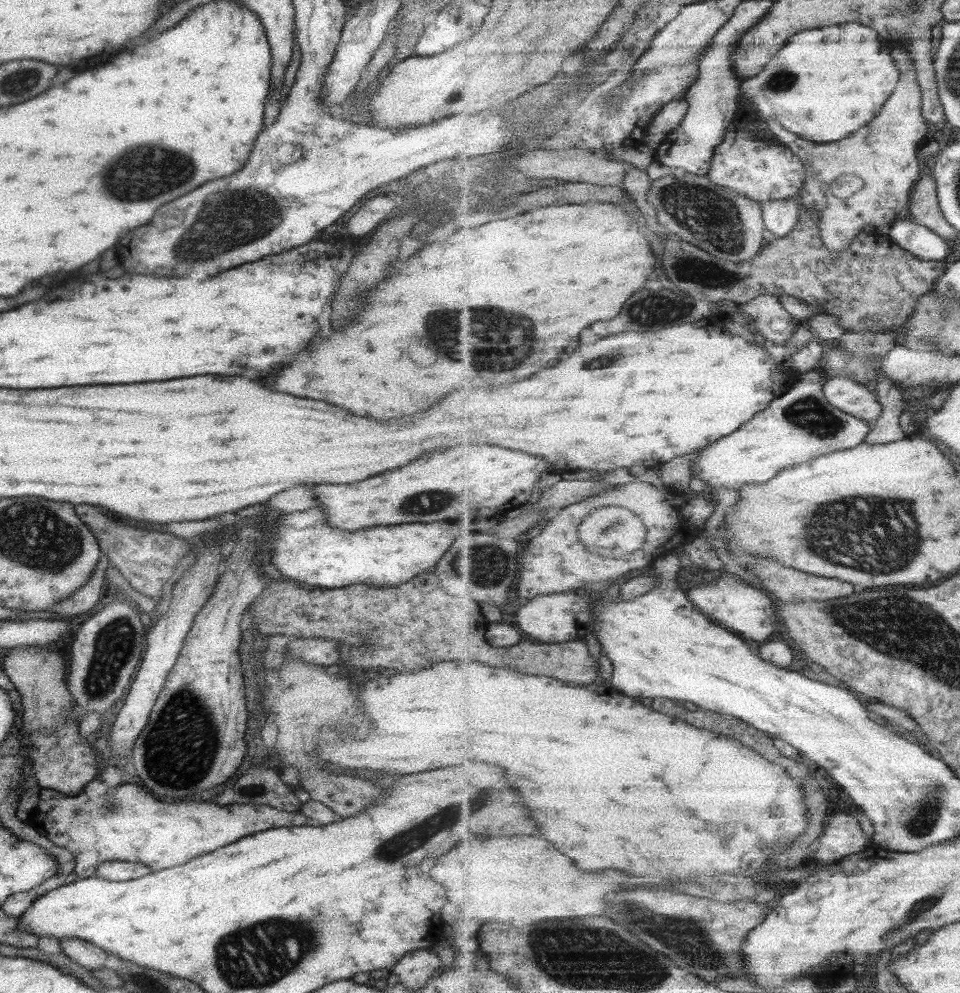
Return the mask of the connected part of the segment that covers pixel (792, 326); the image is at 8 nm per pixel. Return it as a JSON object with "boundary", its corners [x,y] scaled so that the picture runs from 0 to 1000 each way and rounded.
{"boundary":[[[794,296],[772,307],[773,313],[782,321],[790,339],[807,346],[816,347],[820,344],[834,326],[833,322],[818,312],[808,296]]]}

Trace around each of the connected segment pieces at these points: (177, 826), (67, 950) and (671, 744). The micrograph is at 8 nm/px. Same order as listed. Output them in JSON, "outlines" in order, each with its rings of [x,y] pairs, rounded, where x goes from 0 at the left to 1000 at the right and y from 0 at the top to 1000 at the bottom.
{"outlines":[[[[97,784],[79,801],[42,795],[40,809],[29,825],[41,840],[57,852],[69,854],[78,863],[76,880],[84,885],[98,882],[100,870],[123,866],[144,868],[161,878],[197,868],[203,862],[241,850],[259,838],[293,832],[316,832],[320,823],[309,817],[296,817],[271,810],[226,812],[216,808],[168,808],[135,788],[111,792]]],[[[69,945],[61,947],[61,950],[66,961],[74,966],[74,969],[91,977],[99,978],[99,975],[107,975],[107,970],[113,963],[103,954],[81,945]]],[[[457,667],[445,675],[436,675],[430,679],[414,679],[405,683],[393,683],[389,687],[382,687],[378,697],[372,697],[376,703],[380,717],[386,725],[386,739],[382,745],[364,745],[364,743],[351,743],[347,739],[336,739],[332,749],[332,763],[351,769],[353,773],[380,773],[401,779],[430,779],[441,775],[455,775],[464,773],[464,769],[482,769],[482,767],[516,767],[528,775],[528,783],[536,788],[536,794],[545,800],[545,808],[549,808],[549,814],[557,816],[557,826],[564,832],[566,842],[572,848],[578,848],[582,856],[599,864],[599,870],[609,877],[632,876],[632,874],[645,874],[649,878],[661,878],[664,882],[682,882],[689,886],[703,886],[703,884],[724,884],[726,882],[743,882],[743,880],[772,880],[772,882],[795,882],[797,874],[801,870],[801,864],[809,858],[823,854],[825,848],[840,839],[844,832],[841,828],[840,800],[830,785],[826,785],[820,775],[811,769],[805,769],[797,765],[791,757],[776,751],[770,745],[753,743],[745,737],[724,733],[707,723],[699,723],[695,719],[682,717],[670,709],[661,709],[657,713],[657,702],[645,697],[645,703],[639,699],[622,699],[609,691],[591,691],[591,687],[572,681],[551,681],[532,677],[528,673],[514,673],[505,671],[501,667]]]]}

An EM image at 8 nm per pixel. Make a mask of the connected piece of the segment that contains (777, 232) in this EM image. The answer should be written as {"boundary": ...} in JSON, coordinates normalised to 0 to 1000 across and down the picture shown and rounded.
{"boundary":[[[823,200],[793,203],[796,223],[807,239],[817,239],[830,226],[833,219],[832,205]]]}

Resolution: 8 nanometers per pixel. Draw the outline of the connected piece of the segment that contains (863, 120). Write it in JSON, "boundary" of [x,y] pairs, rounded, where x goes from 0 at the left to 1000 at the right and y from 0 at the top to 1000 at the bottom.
{"boundary":[[[893,22],[859,30],[839,30],[821,41],[799,64],[794,75],[773,82],[770,103],[782,104],[795,122],[801,123],[807,119],[807,122],[816,123],[820,131],[828,131],[828,135],[845,139],[847,143],[878,141],[891,131],[903,127],[911,117],[915,118],[920,105],[923,105],[934,89],[939,73],[928,56],[930,54],[926,54],[914,30]]]}

